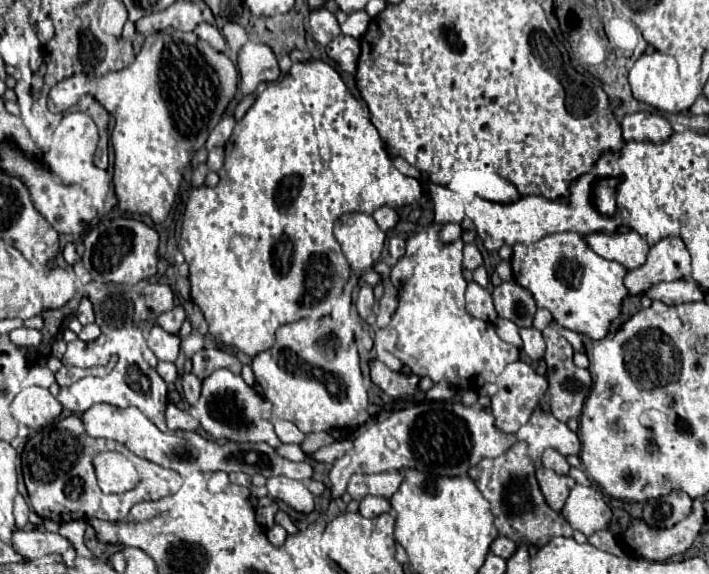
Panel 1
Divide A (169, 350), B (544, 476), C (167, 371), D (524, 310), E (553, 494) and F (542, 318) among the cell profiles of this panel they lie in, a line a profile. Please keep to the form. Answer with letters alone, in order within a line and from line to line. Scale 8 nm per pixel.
A
B E
C
D
F

